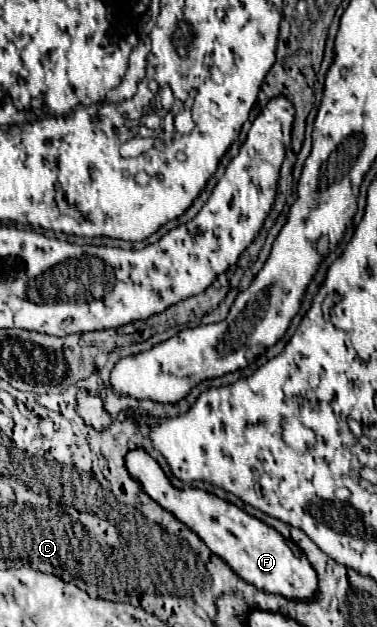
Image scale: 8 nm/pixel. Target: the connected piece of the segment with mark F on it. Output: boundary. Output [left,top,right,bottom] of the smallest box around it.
[127,450,319,600]

